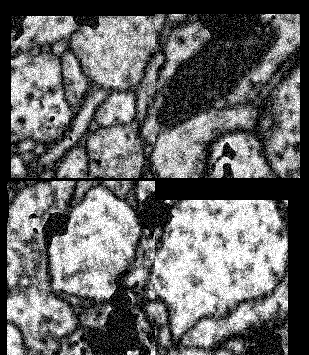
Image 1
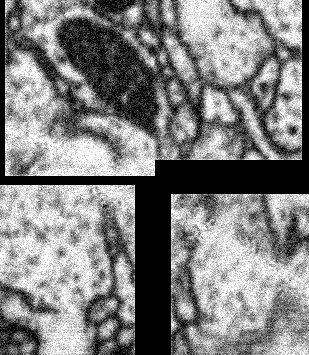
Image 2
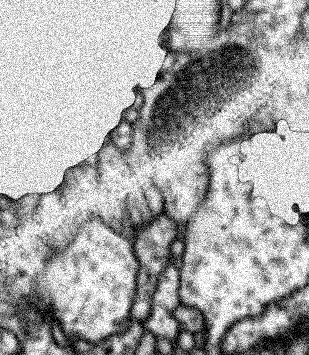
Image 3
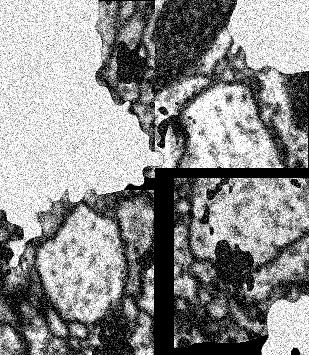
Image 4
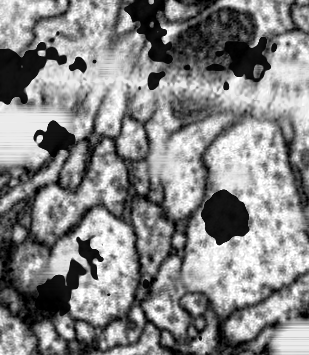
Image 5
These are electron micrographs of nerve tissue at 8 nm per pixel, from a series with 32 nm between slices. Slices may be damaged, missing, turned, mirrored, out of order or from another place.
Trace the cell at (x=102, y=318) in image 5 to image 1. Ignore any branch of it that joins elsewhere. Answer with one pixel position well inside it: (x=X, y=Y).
(x=90, y=252)

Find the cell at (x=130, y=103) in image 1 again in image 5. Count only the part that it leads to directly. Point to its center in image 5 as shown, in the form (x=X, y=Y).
(x=114, y=108)

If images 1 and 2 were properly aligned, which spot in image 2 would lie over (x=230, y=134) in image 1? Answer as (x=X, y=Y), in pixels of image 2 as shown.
(x=95, y=140)

